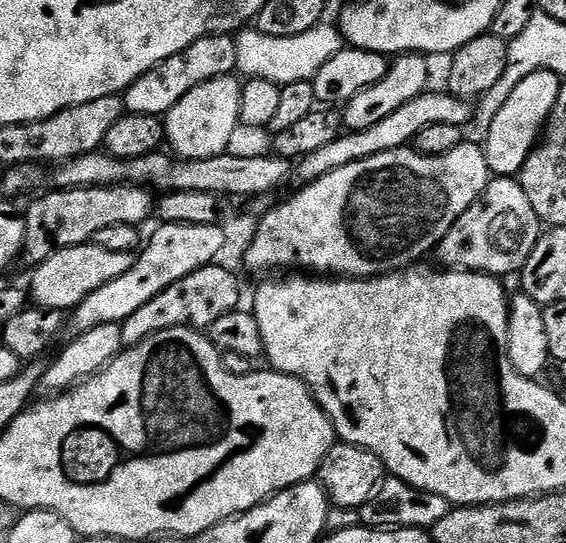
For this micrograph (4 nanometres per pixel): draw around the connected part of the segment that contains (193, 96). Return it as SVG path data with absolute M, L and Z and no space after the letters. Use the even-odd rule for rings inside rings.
M236 76L206 80L198 88L190 88L174 108L163 119L167 145L181 159L213 158L225 153L236 134L240 120L240 87L241 79ZM237 78L237 79L236 79ZM176 150L177 151L176 151ZM180 153L180 154L179 154Z

